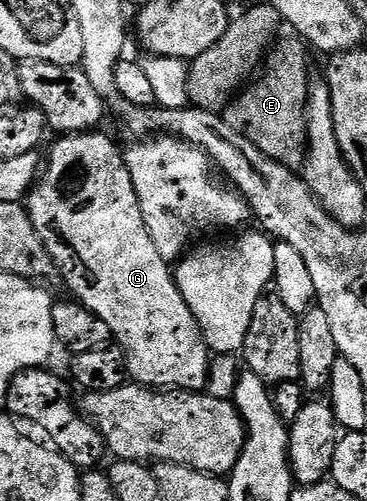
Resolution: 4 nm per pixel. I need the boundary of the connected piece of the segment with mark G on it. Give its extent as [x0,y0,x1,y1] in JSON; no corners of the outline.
[25,130,212,392]

